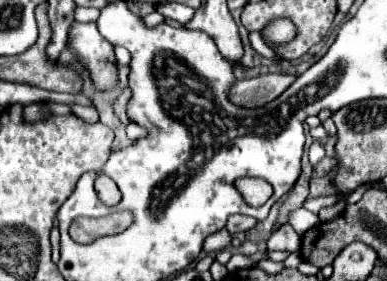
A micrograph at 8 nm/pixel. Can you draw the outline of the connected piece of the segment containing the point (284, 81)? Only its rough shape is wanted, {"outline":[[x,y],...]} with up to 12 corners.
{"outline":[[265,74],[237,80],[229,100],[261,108],[281,96],[295,76]]}

